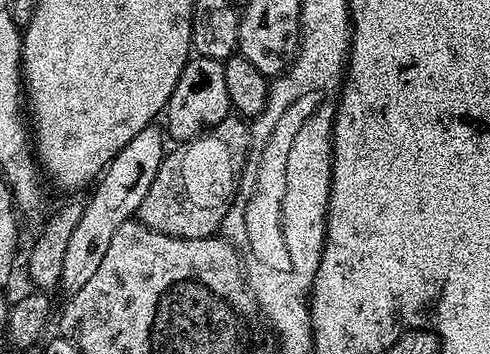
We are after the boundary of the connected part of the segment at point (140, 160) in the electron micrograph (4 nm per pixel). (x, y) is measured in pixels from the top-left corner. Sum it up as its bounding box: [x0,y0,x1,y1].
[58,123,166,295]

